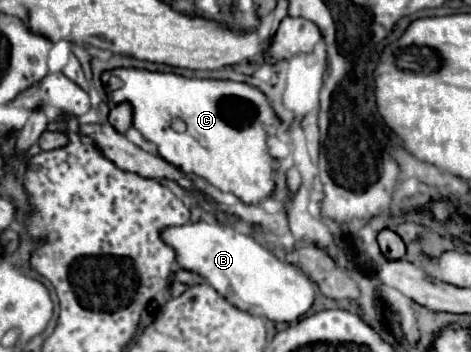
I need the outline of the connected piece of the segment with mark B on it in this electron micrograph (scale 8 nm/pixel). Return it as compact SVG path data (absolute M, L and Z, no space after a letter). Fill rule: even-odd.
M200 220L200 222L190 222L184 226L174 226L162 232L162 238L166 244L170 244L176 254L178 262L196 274L200 274L208 284L212 284L228 302L238 306L240 310L246 310L254 316L266 316L268 320L274 322L296 322L300 320L314 304L316 296L316 284L310 280L308 274L304 274L298 266L288 264L280 258L276 258L268 248L258 244L252 236L236 232L232 226L220 224L220 222L210 222L210 220Z

